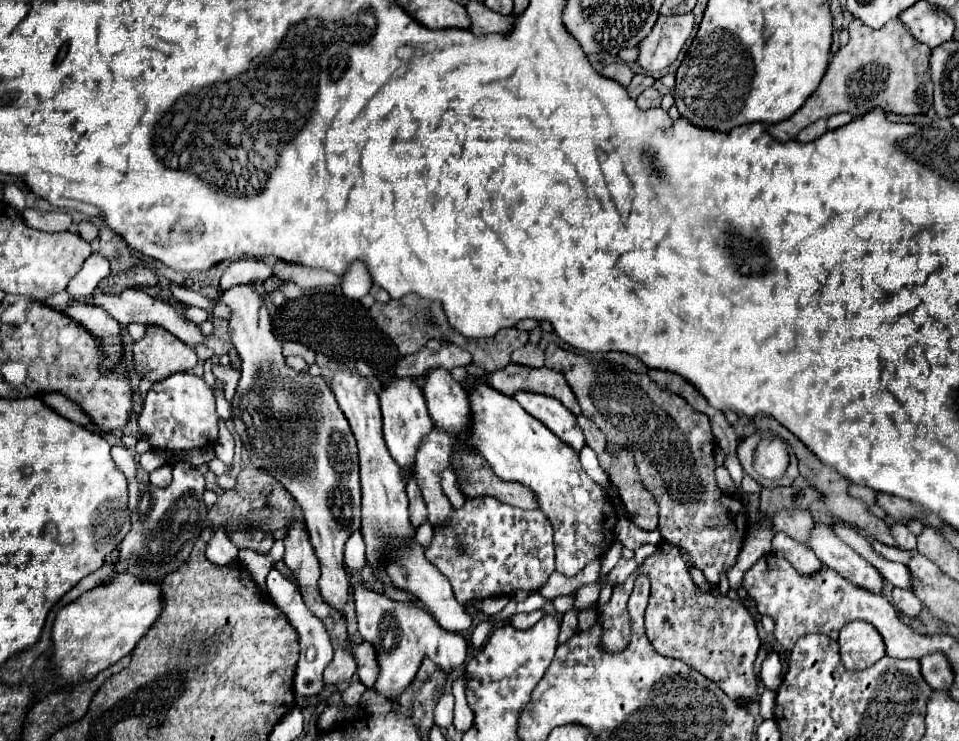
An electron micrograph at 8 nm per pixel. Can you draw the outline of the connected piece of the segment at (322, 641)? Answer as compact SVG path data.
M271 566L269 574L267 574L267 590L269 590L269 596L271 600L275 602L275 606L287 616L289 624L295 628L297 636L299 636L299 644L301 644L301 656L299 656L299 664L297 664L297 674L295 674L295 690L301 698L307 698L307 696L317 696L323 692L325 684L323 684L323 670L325 666L331 662L333 658L333 648L331 648L331 642L329 642L329 636L323 628L323 622L317 620L309 610L307 606L303 604L303 598L299 594L299 590L293 586L293 582L289 582L287 578L283 578L279 574L279 570L275 566Z

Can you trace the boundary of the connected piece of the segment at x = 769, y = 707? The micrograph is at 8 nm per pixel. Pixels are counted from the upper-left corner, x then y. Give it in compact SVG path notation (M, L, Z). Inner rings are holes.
M765 690L765 694L761 696L761 716L763 718L773 718L773 706L775 706L775 692Z

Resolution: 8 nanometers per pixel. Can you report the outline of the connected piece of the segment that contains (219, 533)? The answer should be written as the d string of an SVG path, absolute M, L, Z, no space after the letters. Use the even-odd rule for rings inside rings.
M219 528L215 530L213 538L209 540L207 544L207 558L211 564L217 564L217 566L227 566L227 564L233 564L237 562L237 546L229 540L229 536Z

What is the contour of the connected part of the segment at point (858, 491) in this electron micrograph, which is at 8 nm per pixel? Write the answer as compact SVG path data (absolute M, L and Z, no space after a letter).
M851 484L849 486L849 494L853 496L853 498L859 498L859 500L863 500L867 506L871 506L873 504L873 500L875 500L875 490L871 490L871 488L867 488L867 486L855 486L855 484Z

